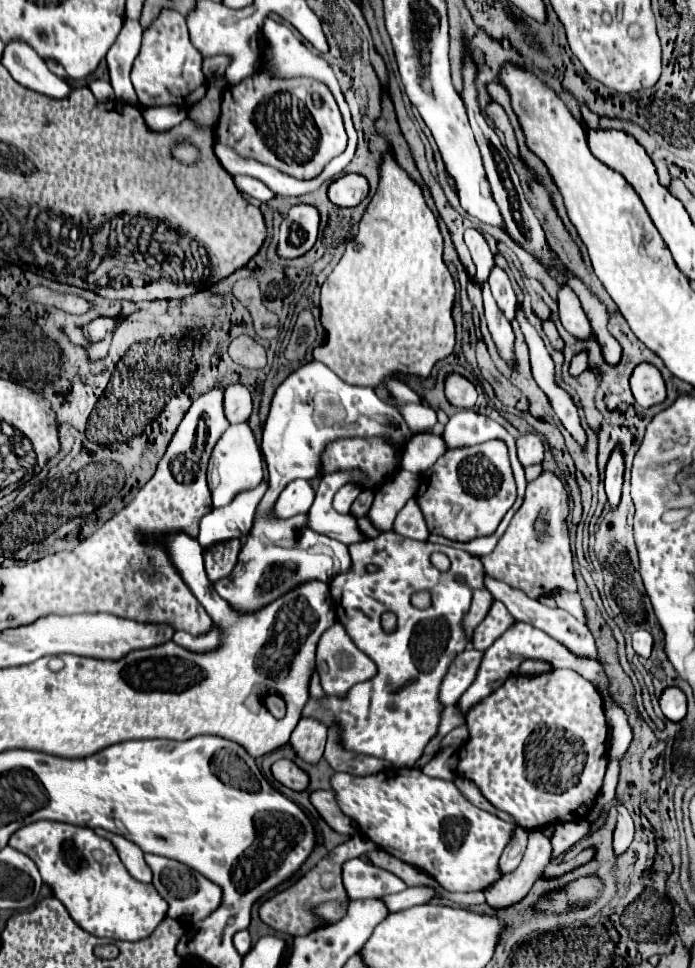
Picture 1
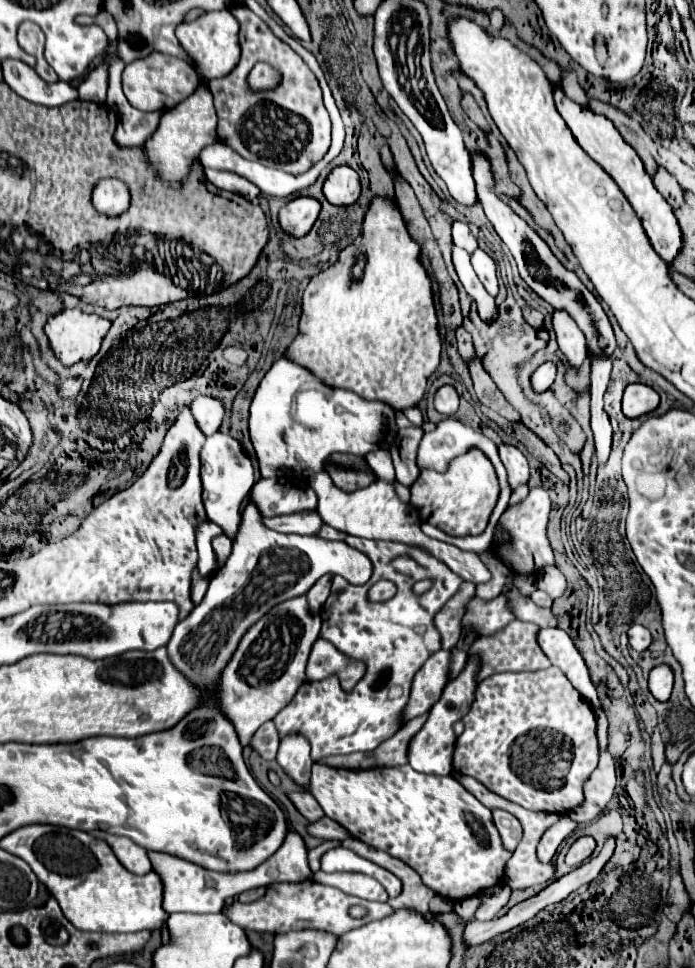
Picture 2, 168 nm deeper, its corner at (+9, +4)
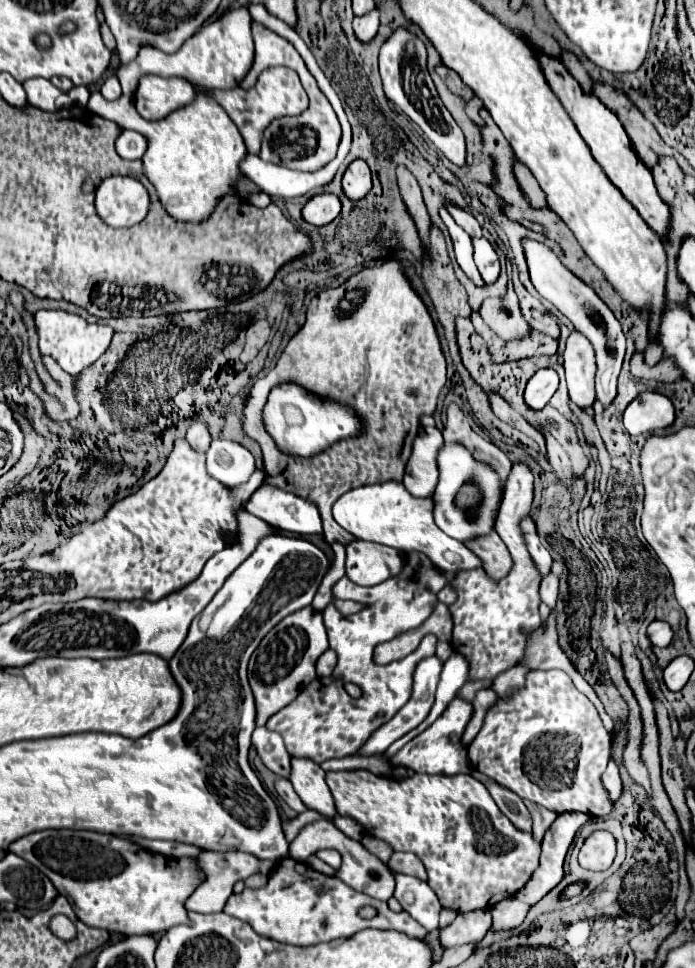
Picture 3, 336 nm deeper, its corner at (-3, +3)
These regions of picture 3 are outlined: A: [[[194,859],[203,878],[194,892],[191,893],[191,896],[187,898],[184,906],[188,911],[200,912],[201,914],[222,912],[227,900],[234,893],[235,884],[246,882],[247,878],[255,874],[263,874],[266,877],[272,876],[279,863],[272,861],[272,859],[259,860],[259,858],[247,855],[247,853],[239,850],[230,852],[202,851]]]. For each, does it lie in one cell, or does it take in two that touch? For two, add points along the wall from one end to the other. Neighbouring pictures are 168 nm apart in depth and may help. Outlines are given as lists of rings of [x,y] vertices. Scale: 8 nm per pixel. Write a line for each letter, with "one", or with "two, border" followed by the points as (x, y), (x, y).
A: one

